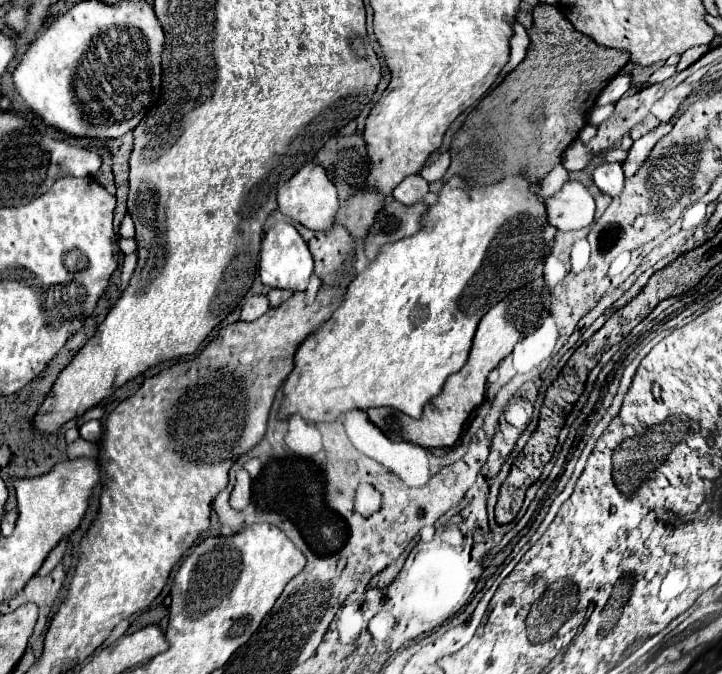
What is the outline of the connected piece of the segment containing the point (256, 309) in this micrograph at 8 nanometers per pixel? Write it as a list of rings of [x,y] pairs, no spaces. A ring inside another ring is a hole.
[[[255,294],[251,298],[247,298],[243,310],[241,310],[241,320],[245,322],[253,322],[259,316],[263,316],[269,310],[269,298],[265,294]]]

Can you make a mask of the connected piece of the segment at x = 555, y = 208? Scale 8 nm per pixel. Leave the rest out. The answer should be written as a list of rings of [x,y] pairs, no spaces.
[[[567,180],[559,192],[545,200],[545,206],[547,220],[557,230],[577,230],[593,224],[595,200],[577,180]]]

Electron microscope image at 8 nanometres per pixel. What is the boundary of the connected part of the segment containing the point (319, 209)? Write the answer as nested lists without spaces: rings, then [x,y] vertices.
[[[305,164],[289,182],[285,182],[277,192],[277,204],[285,216],[313,232],[329,232],[335,224],[335,214],[339,210],[337,188],[329,182],[325,170],[317,164]]]

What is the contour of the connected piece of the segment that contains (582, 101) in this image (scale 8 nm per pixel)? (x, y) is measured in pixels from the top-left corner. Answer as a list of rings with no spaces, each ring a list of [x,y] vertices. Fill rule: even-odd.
[[[549,4],[535,6],[529,40],[531,44],[525,60],[511,74],[507,74],[501,84],[497,84],[481,98],[481,102],[467,116],[461,130],[453,136],[451,166],[443,180],[431,184],[431,192],[437,194],[443,182],[447,182],[453,174],[467,176],[471,180],[469,184],[493,184],[507,174],[515,174],[519,166],[527,168],[527,178],[531,180],[531,184],[539,182],[547,172],[551,172],[551,168],[561,162],[565,148],[577,138],[579,130],[585,126],[585,112],[595,104],[601,90],[617,76],[619,68],[629,62],[627,50],[613,50],[595,44],[587,34],[577,32],[569,24],[569,20],[555,6]],[[531,104],[575,104],[575,108],[555,108],[555,112],[531,112]]]

